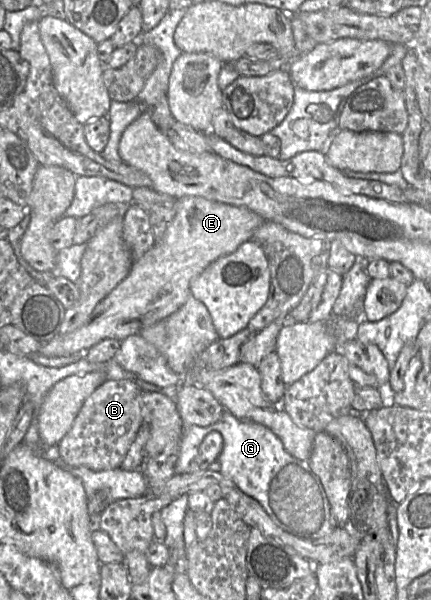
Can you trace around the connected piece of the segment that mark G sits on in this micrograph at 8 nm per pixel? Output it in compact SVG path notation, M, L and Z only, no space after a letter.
M227 410L219 421L207 427L183 424L175 474L188 473L189 465L198 454L200 444L211 431L218 431L223 437L223 449L217 459L221 464L219 472L233 481L242 492L257 500L281 529L301 538L318 539L328 535L337 527L325 489L319 477L311 470L308 460L299 460L290 455L284 449L279 437L269 428L251 421L240 420Z

